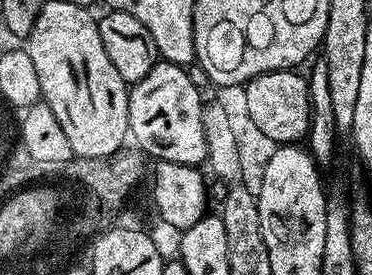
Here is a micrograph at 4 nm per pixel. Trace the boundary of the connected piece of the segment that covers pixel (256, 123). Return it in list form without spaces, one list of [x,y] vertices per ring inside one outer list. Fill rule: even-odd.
[[[296,70],[267,71],[264,75],[256,76],[243,87],[245,92],[245,111],[249,114],[251,127],[262,139],[270,139],[273,145],[297,145],[308,136],[309,120],[309,84],[304,74],[296,75]]]

